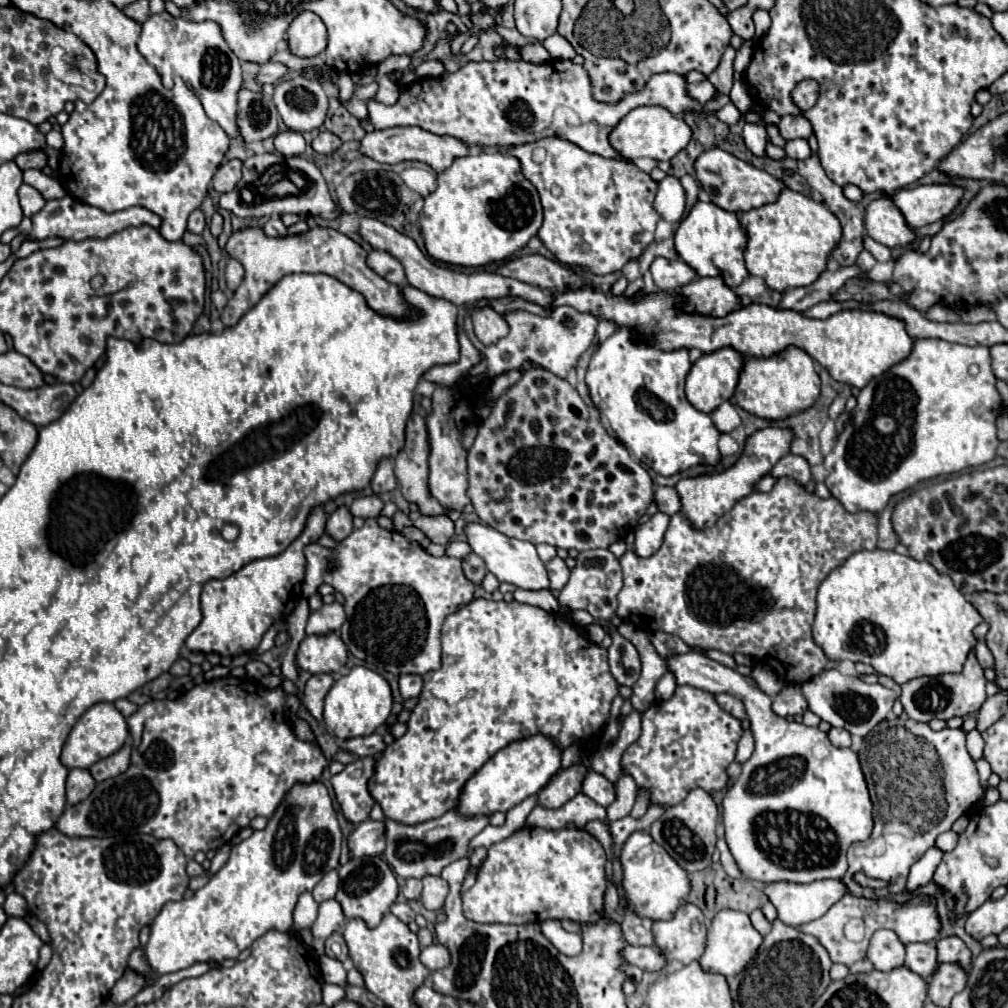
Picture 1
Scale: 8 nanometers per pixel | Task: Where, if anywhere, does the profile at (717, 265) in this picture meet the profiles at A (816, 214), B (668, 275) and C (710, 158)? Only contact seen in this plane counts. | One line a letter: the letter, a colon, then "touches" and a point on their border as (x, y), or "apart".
A: touches (746, 244)
B: touches (689, 266)
C: touches (723, 208)

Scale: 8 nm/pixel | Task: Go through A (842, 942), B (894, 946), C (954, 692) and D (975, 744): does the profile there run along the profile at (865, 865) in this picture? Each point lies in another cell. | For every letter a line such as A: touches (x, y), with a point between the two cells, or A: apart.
A: touches (865, 897)
B: apart
C: touches (915, 720)
D: touches (967, 749)

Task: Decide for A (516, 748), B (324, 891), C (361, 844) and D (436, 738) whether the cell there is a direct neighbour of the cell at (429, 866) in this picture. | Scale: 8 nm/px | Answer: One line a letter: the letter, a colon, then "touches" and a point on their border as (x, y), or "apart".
A: touches (470, 815)
B: apart
C: touches (384, 838)
D: touches (419, 822)

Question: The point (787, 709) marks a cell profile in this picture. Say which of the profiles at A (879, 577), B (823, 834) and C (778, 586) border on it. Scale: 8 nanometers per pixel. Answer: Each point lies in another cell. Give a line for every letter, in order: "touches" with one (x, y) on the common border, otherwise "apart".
A: apart
B: touches (775, 711)
C: touches (792, 683)

